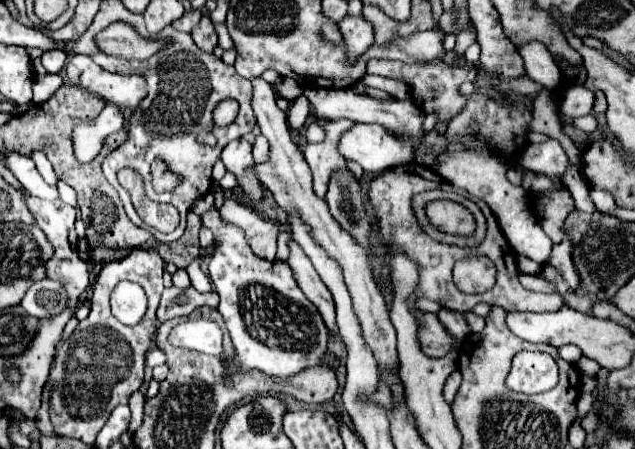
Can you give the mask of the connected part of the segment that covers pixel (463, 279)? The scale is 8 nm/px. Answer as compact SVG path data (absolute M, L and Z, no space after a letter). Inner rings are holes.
M485 256L456 262L453 281L465 293L485 293L495 285L495 265Z

